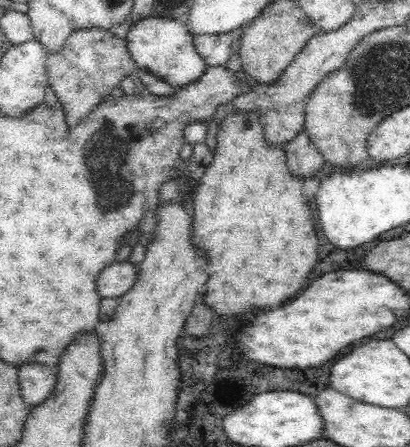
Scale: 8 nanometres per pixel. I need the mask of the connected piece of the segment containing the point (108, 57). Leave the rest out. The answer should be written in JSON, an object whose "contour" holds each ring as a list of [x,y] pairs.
{"contour":[[[97,26],[72,30],[60,52],[48,52],[47,55],[47,81],[61,102],[70,128],[118,87],[122,76],[128,76],[137,66],[128,53],[125,40]]]}

